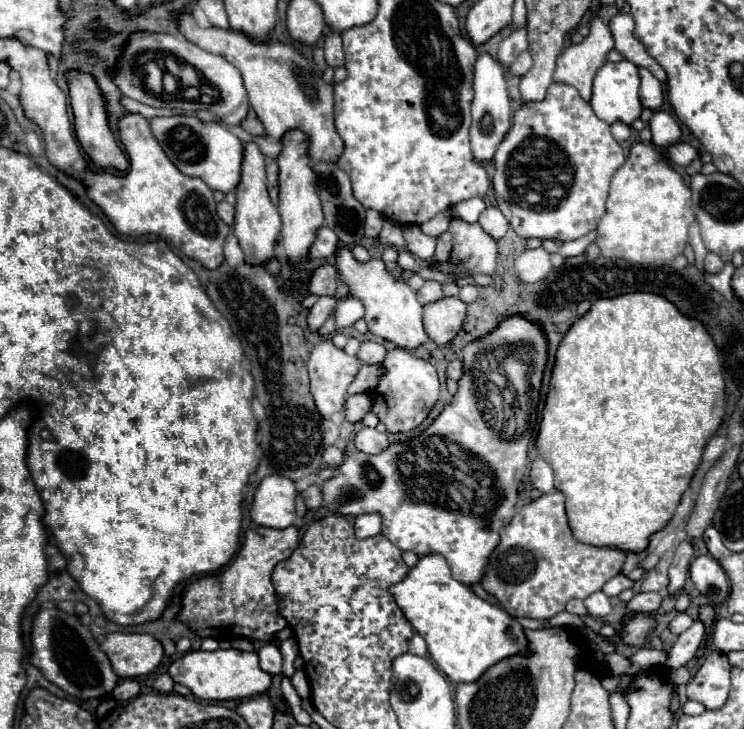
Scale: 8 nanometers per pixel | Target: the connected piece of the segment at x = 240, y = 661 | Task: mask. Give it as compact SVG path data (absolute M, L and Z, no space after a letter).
M217 649L217 651L189 651L181 659L173 661L169 675L175 683L181 683L203 701L223 699L247 699L257 693L265 693L271 687L271 675L259 667L257 653L239 649Z

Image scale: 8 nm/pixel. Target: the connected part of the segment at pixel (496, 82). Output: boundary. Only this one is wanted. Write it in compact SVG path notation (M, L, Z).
M481 53L475 63L475 81L473 81L475 97L471 107L471 151L479 163L491 163L499 143L505 139L507 131L511 129L511 99L507 95L505 83L505 69L489 55Z

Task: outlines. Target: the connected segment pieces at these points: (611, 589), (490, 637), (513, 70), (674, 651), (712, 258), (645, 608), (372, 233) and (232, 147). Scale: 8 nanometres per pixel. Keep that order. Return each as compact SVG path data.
M617 575L617 577L609 579L609 581L603 585L603 593L605 593L607 597L617 597L623 589L629 589L629 587L633 587L633 581L627 579L625 575Z
M441 555L421 557L407 577L391 587L391 593L413 629L425 639L429 657L453 683L473 683L499 659L531 655L525 629L505 609L477 597L469 585L455 581Z
M525 51L525 53L521 53L519 57L517 57L517 61L515 63L511 63L509 65L509 73L511 75L517 75L517 77L523 77L529 69L531 69L531 65L533 65L533 59L531 59L531 55Z
M697 619L687 631L683 631L679 635L677 643L671 647L671 653L669 653L669 659L667 659L665 667L667 669L679 669L689 659L693 659L701 641L703 641L703 635L705 635L705 625L703 625L703 621Z
M709 253L709 255L705 257L704 269L705 273L719 273L719 271L723 269L721 257L715 253Z
M637 593L627 605L629 609L639 611L639 613L657 613L661 603L663 603L661 593Z
M367 211L367 221L365 221L365 237L377 237L381 227L385 223L385 217L379 215L377 211Z
M155 117L151 131L167 159L187 177L203 179L213 191L235 191L241 179L245 143L219 123L203 123L197 117Z

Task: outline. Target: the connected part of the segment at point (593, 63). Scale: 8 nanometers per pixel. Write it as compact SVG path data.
M595 17L591 23L591 33L581 43L563 49L563 53L559 55L553 81L573 85L579 95L589 101L593 77L605 63L607 53L613 49L613 45L615 43L607 23Z

